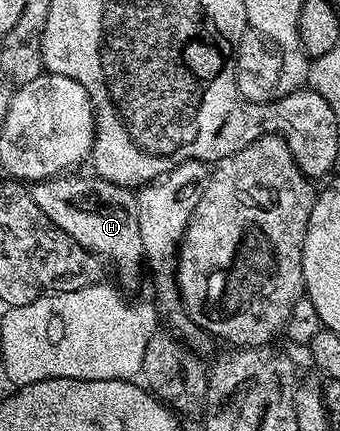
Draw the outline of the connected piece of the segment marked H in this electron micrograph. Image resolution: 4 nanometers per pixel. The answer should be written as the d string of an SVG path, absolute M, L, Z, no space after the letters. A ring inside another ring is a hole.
M61 173L50 179L33 182L30 187L32 200L38 205L38 209L42 209L42 213L46 213L46 217L50 217L50 221L54 221L54 225L58 225L58 229L62 229L62 233L74 237L78 245L82 245L101 260L109 259L116 270L116 279L121 283L119 286L125 292L132 291L140 283L140 267L142 271L142 264L145 262L142 233L138 230L136 191L131 187L101 179L92 173L76 174L80 173Z

